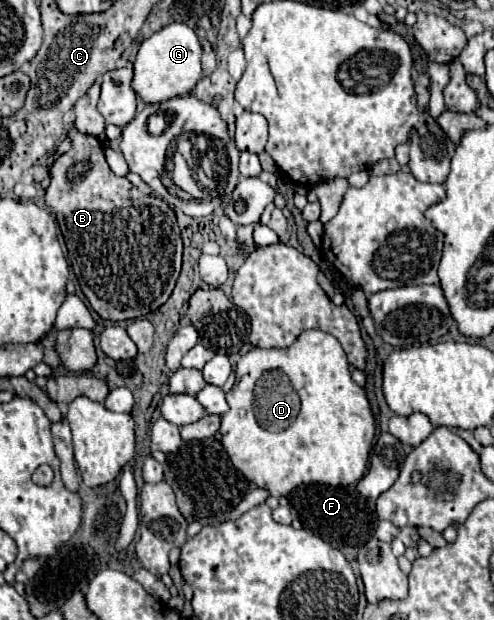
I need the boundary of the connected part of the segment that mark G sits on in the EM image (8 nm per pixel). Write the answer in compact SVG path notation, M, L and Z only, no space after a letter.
M173 22L151 38L143 40L135 58L135 76L133 76L133 90L141 96L143 102L163 102L171 96L189 94L201 78L201 44L197 34L187 26Z

